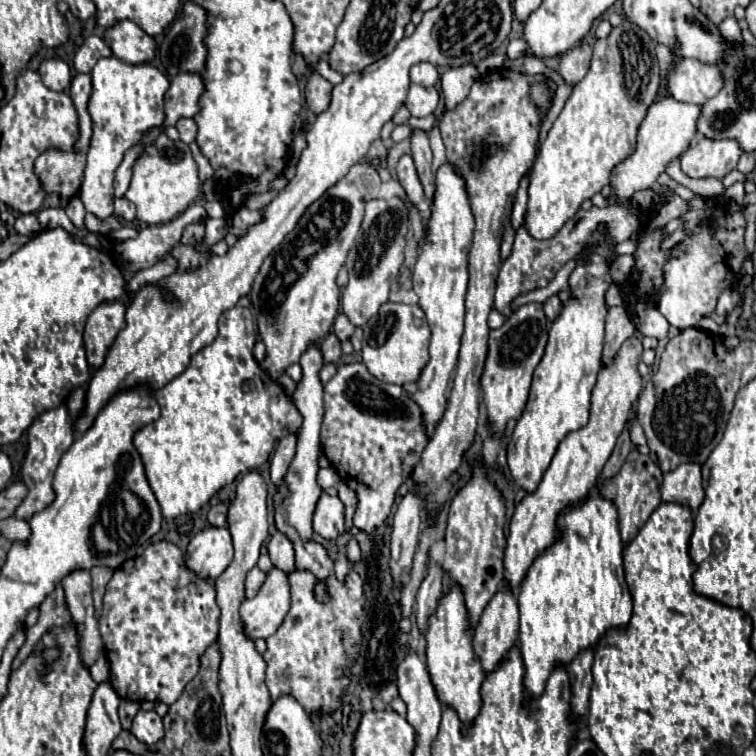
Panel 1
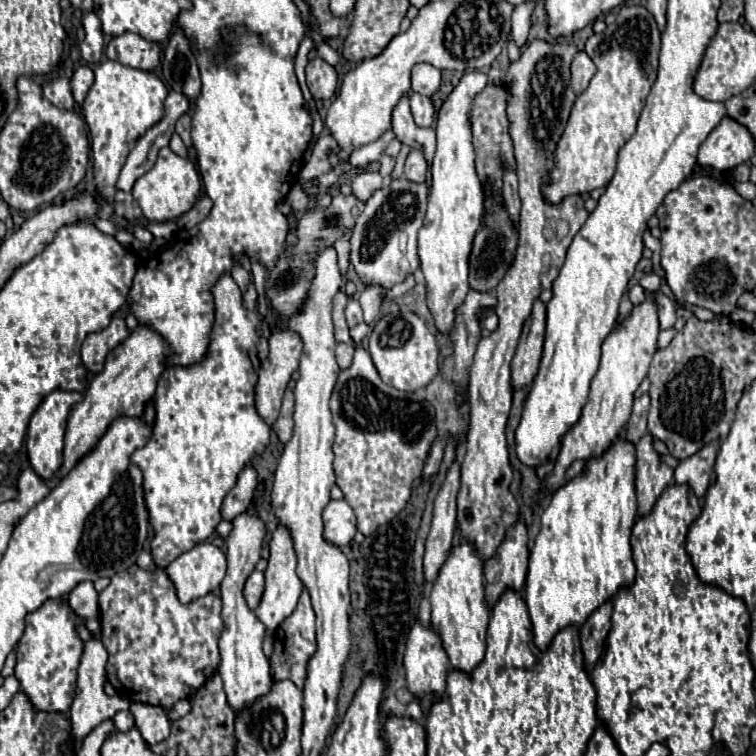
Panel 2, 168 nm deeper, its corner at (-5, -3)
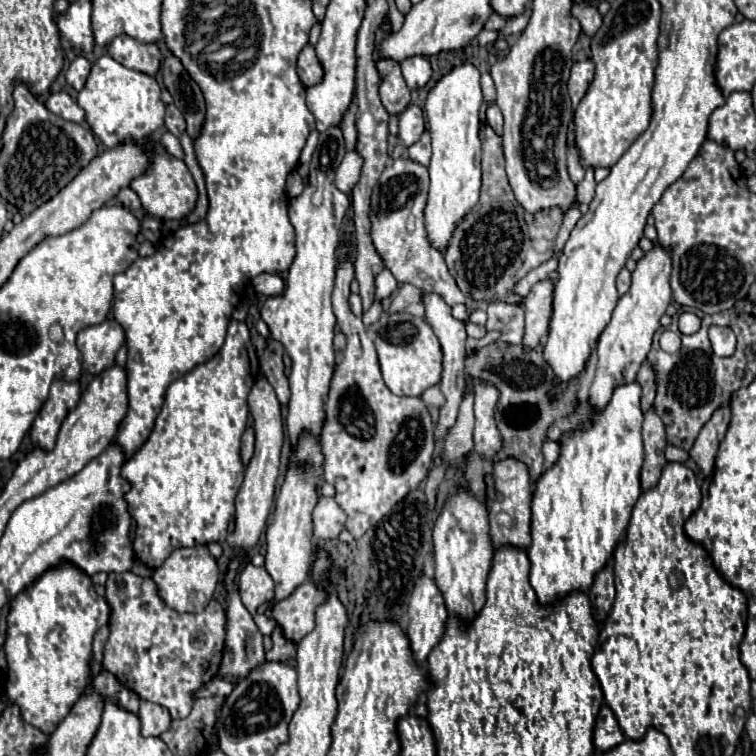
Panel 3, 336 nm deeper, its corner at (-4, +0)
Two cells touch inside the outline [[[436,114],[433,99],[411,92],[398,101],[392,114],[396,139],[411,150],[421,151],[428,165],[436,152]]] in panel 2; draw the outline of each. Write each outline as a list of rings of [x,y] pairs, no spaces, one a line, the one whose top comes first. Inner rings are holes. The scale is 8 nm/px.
[[[411,92],[409,95],[410,109],[414,121],[419,127],[435,126],[437,110],[433,99]]]
[[[409,95],[398,101],[392,114],[392,131],[396,139],[411,150],[421,151],[428,165],[432,164],[436,152],[436,128],[416,125],[410,109]]]

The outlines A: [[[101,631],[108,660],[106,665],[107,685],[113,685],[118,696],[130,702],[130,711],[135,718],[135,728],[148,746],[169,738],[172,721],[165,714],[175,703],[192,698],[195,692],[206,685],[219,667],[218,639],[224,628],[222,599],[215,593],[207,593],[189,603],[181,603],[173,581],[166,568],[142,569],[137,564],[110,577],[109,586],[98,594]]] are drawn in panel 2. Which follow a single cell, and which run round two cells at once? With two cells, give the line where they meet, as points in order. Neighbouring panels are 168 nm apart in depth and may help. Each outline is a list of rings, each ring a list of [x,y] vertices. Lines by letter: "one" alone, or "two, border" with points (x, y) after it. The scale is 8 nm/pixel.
A: two, border (130, 703), (144, 702), (157, 704), (165, 710)

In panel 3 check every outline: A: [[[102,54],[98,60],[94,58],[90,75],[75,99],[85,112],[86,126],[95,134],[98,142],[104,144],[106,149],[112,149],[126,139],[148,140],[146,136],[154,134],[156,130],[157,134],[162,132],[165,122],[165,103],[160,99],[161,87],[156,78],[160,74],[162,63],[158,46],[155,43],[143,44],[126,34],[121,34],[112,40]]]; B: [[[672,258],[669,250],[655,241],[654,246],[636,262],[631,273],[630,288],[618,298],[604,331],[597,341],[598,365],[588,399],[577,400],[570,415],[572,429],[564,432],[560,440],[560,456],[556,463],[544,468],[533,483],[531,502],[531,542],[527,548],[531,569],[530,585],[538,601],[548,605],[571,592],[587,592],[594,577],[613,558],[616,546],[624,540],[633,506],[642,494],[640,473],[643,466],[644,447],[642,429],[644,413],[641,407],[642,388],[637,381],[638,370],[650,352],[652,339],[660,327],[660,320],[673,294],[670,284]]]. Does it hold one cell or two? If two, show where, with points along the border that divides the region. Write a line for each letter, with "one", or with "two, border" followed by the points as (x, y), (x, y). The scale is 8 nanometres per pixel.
A: two, border (104, 51), (125, 67), (136, 69), (155, 77)
B: two, border (636, 381), (620, 383), (611, 392), (609, 400), (602, 408), (592, 405), (587, 401)

